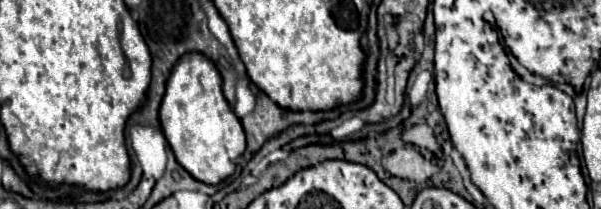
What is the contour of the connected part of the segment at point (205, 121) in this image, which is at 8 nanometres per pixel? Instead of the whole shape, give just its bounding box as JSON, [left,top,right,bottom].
[159,53,245,185]

